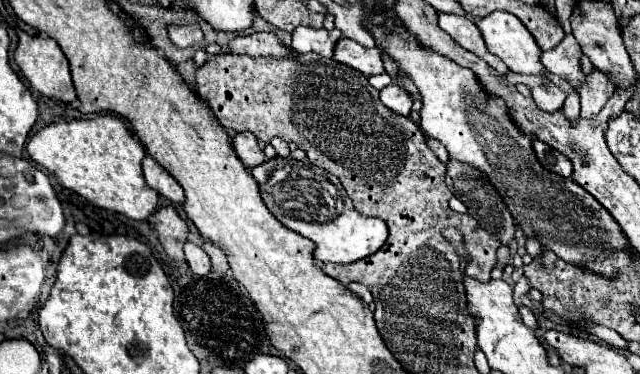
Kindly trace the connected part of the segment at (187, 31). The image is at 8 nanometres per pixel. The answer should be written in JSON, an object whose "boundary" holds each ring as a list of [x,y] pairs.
{"boundary":[[[197,25],[169,27],[169,37],[177,47],[193,47],[193,45],[201,45],[203,41],[203,33]]]}

